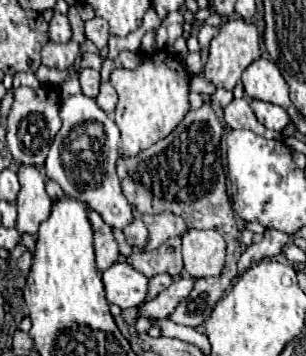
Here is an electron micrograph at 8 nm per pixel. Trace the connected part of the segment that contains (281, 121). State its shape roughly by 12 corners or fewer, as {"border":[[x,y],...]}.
{"border":[[252,101],[252,111],[264,127],[282,131],[290,121],[278,105]]}

